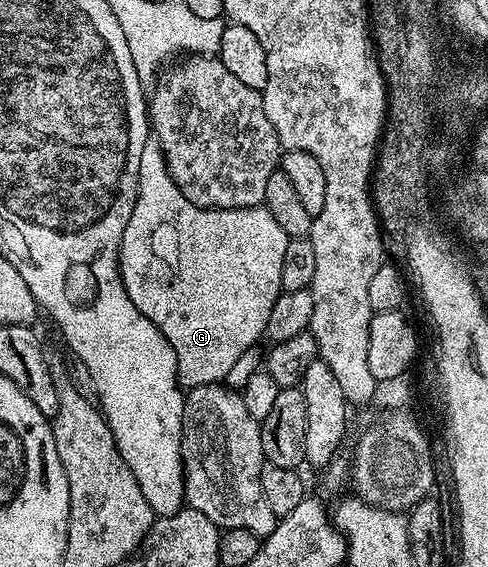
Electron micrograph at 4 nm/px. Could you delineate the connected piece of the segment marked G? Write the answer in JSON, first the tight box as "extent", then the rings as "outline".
{"extent":[117,139,290,391],"outline":[[[150,139],[143,147],[143,155],[139,155],[139,183],[137,184],[137,198],[135,199],[135,211],[131,211],[131,219],[127,219],[127,231],[123,231],[121,240],[121,250],[117,256],[117,267],[121,270],[121,282],[135,307],[163,331],[167,343],[175,351],[177,360],[177,380],[181,383],[182,390],[188,391],[200,385],[216,385],[224,382],[227,371],[235,367],[239,360],[239,355],[243,351],[250,349],[252,345],[258,344],[265,337],[267,319],[271,319],[271,307],[275,307],[275,299],[283,291],[281,280],[283,279],[283,257],[286,254],[290,237],[275,223],[275,219],[264,207],[256,209],[200,209],[198,205],[193,205],[175,187],[175,179],[171,179],[169,168],[165,166],[165,156],[155,139]]]}

